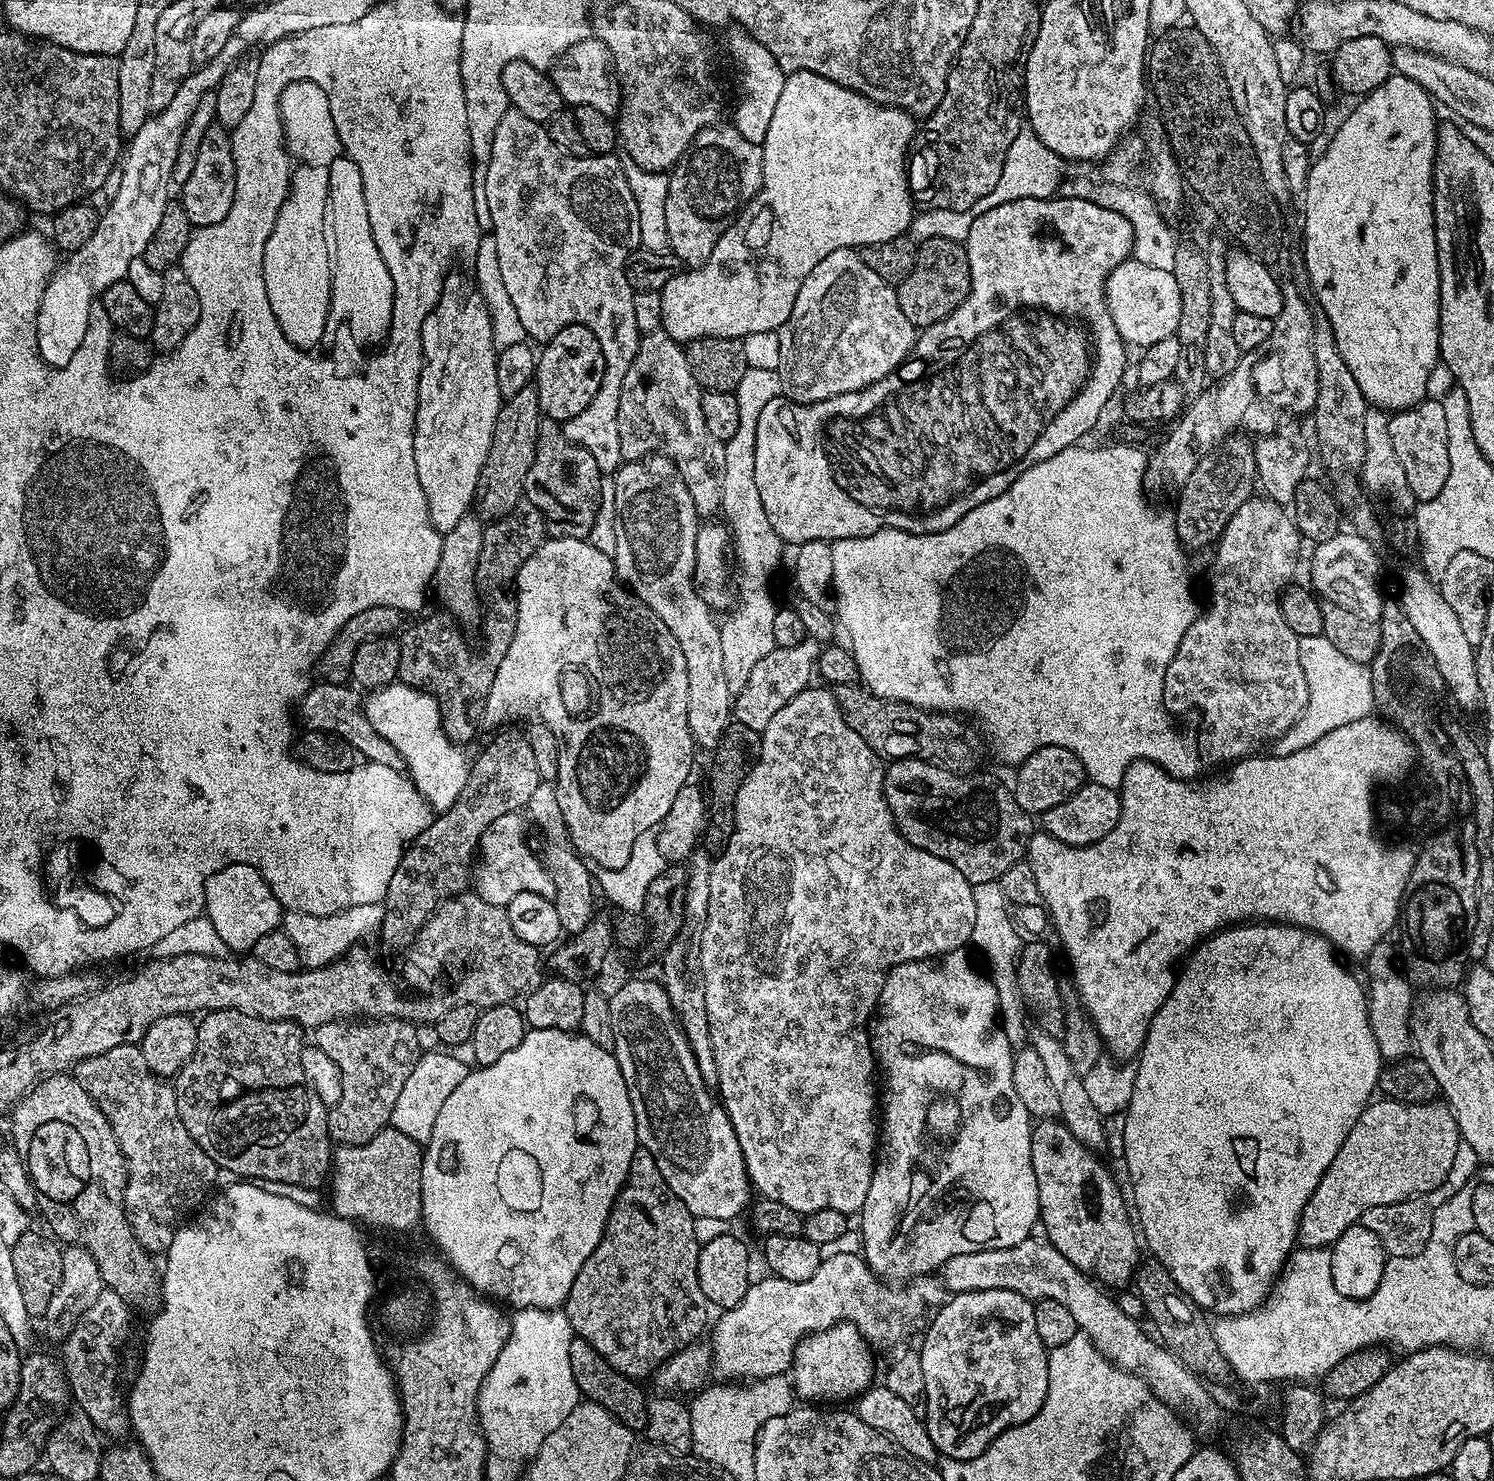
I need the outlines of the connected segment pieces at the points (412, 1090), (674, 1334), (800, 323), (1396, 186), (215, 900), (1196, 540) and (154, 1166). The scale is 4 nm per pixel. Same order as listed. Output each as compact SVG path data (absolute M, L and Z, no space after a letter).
M426 1050L421 1053L413 1073L409 1078L406 1078L406 1083L402 1086L401 1093L398 1094L398 1099L394 1104L394 1112L391 1114L391 1127L421 1144L428 1142L430 1134L433 1133L434 1121L438 1118L443 1103L470 1071L468 1066L452 1058L449 1052L440 1051L442 1052L428 1052Z
M637 1147L630 1162L630 1170L622 1190L616 1195L608 1215L602 1238L594 1246L594 1254L586 1258L570 1294L562 1305L568 1315L573 1333L590 1342L610 1366L635 1380L653 1375L668 1357L705 1335L710 1324L710 1305L698 1286L698 1254L700 1243L694 1238L694 1217L690 1210L666 1186L666 1178L658 1170L652 1155L645 1148Z
M839 248L834 250L834 254L826 254L826 258L822 258L822 262L818 262L818 266L814 266L814 270L810 270L810 274L806 274L806 278L802 282L802 290L798 290L798 298L794 298L794 310L790 310L790 318L786 318L786 322L778 329L778 333L779 361L776 372L781 380L780 391L787 399L793 400L796 404L813 404L822 402L826 398L834 398L838 394L869 388L874 382L895 372L908 359L908 354L918 335L917 329L912 327L910 318L906 318L906 314L902 314L902 306L898 306L896 288L882 278L878 278L878 274L874 274L874 270L870 270L870 266L866 266L866 262L862 262L859 251L855 248Z
M1391 75L1382 86L1378 86L1359 101L1360 104L1340 124L1340 129L1332 136L1332 141L1324 148L1320 157L1311 161L1308 181L1304 187L1304 272L1308 275L1308 284L1316 291L1319 311L1330 322L1334 338L1338 342L1338 354L1346 362L1350 374L1358 381L1358 390L1368 400L1373 409L1385 408L1388 414L1395 414L1412 408L1429 395L1428 383L1432 380L1432 371L1440 360L1440 293L1428 288L1420 288L1412 276L1420 276L1424 284L1433 283L1439 277L1438 254L1436 253L1436 227L1434 226L1434 206L1432 205L1432 167L1436 157L1436 120L1437 105L1418 82L1410 82L1405 76Z
M232 863L230 866L218 868L207 880L204 905L205 916L212 922L222 941L226 942L232 952L251 951L259 938L275 931L283 921L283 905L278 902L277 896L270 890L269 884L262 878L260 872L246 863Z
M1233 434L1204 453L1190 473L1190 478L1179 485L1180 497L1176 500L1174 515L1176 533L1185 549L1215 545L1234 510L1254 495L1254 485L1257 483L1255 449L1255 443L1247 435Z
M137 1045L114 1046L104 1056L81 1060L74 1075L110 1122L124 1155L128 1168L124 1213L134 1230L134 1238L148 1252L165 1253L177 1230L213 1191L216 1163L198 1146L182 1122L175 1087L153 1074Z

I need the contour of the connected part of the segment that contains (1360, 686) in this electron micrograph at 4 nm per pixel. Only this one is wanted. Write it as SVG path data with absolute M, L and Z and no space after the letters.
M1325 636L1300 637L1300 661L1306 674L1308 701L1304 714L1287 729L1292 740L1292 748L1302 750L1305 743L1313 744L1330 730L1338 730L1338 726L1346 726L1346 722L1358 722L1358 718L1373 715L1376 703L1372 689L1372 673L1363 664L1356 664L1334 642Z

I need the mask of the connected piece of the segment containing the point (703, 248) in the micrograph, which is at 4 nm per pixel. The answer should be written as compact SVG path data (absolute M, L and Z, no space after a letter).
M713 126L694 138L688 153L667 173L666 225L668 248L685 269L701 268L718 238L756 197L764 177L764 150L738 134L735 126Z

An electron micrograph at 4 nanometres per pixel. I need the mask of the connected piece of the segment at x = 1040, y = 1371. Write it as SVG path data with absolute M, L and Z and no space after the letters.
M978 1290L977 1292L957 1292L940 1308L940 1313L933 1318L923 1333L924 1345L918 1351L922 1358L922 1375L926 1378L926 1402L924 1412L928 1433L934 1442L937 1453L950 1460L973 1460L978 1458L1000 1436L1001 1432L1019 1424L1025 1424L1038 1410L1042 1410L1042 1402L1046 1402L1048 1389L1048 1354L1042 1338L1038 1338L1038 1329L1034 1327L1034 1304L1022 1294L1010 1290Z

